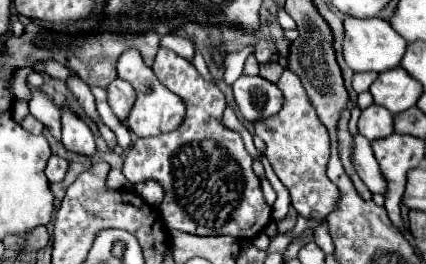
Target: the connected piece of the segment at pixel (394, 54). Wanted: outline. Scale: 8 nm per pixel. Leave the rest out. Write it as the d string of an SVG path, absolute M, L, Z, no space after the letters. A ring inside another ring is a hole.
M345 16L345 38L343 38L343 58L353 72L385 72L397 68L401 56L405 54L407 42L391 28L387 20L381 18L353 18Z

